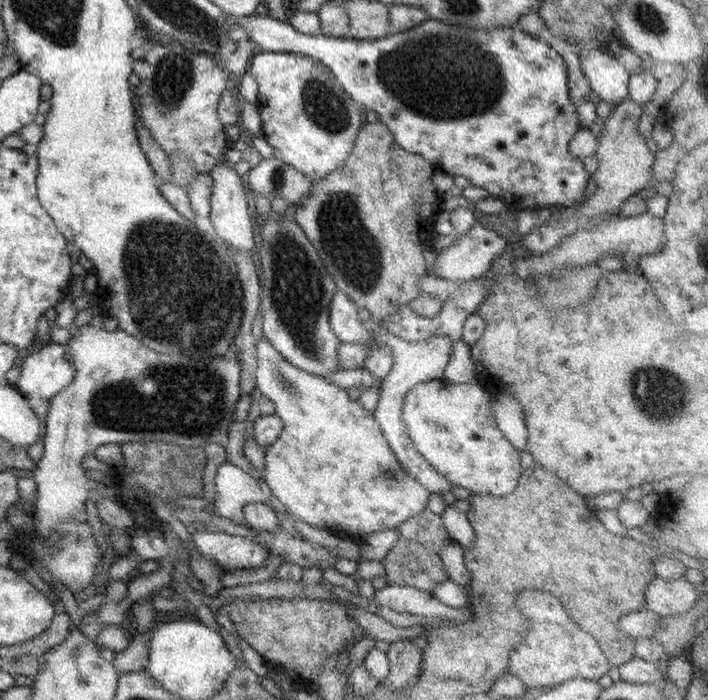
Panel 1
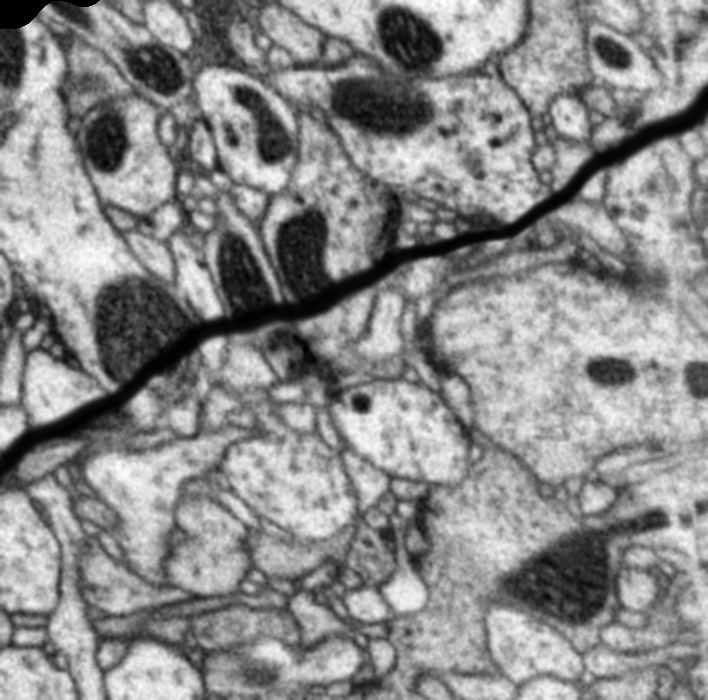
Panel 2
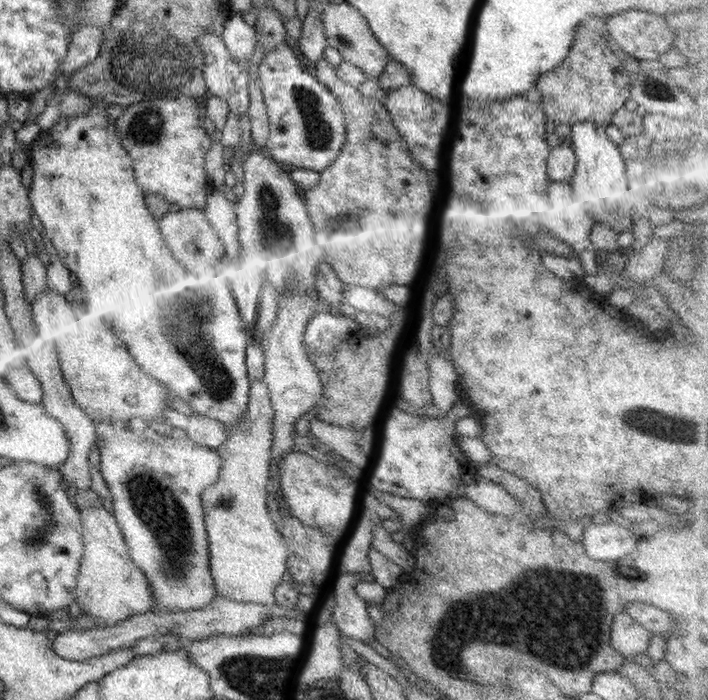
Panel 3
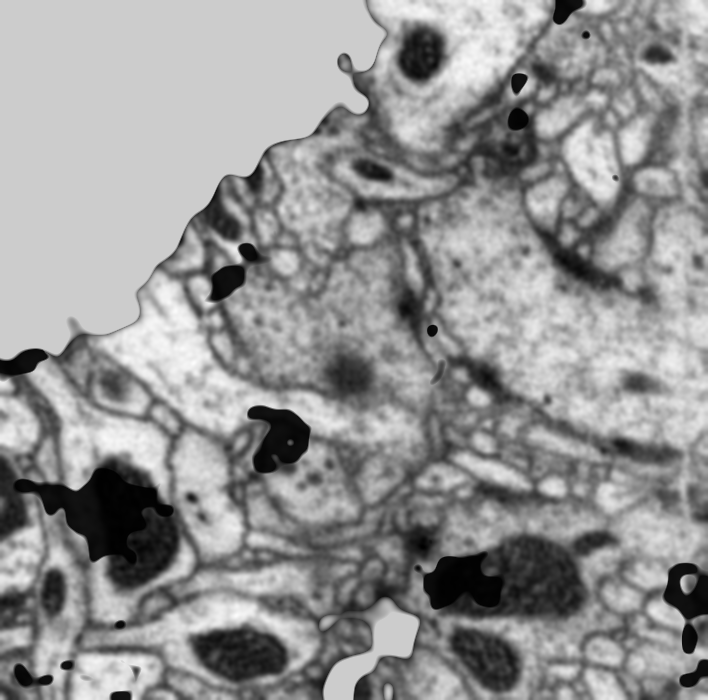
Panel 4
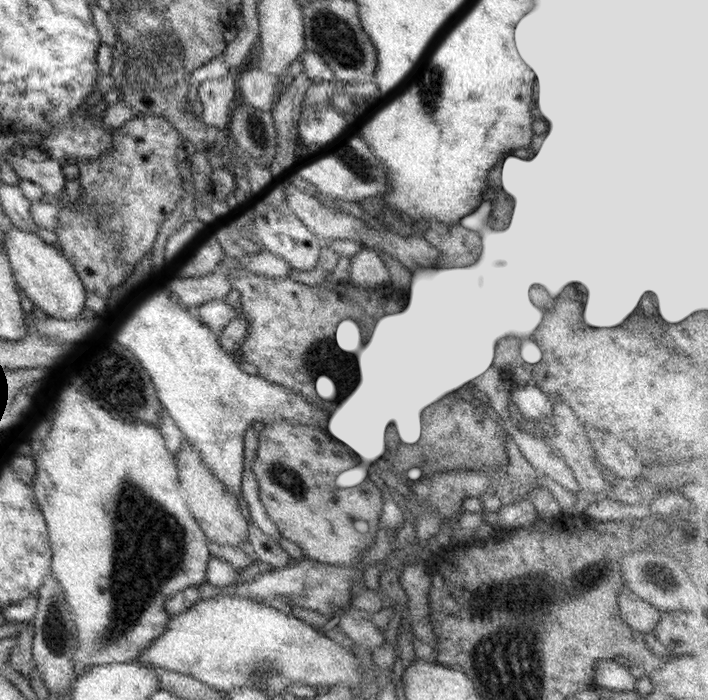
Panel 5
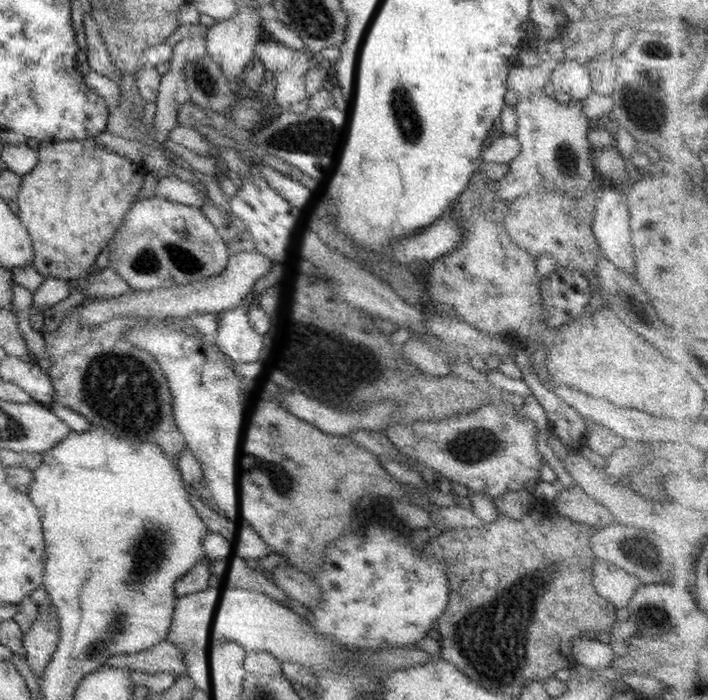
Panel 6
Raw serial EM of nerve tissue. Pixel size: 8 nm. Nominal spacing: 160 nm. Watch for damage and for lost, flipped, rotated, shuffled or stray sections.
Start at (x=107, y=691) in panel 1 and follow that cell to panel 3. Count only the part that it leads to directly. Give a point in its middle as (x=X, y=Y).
(x=35, y=679)

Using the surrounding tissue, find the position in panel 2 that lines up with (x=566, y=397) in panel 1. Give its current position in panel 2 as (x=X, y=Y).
(x=515, y=387)

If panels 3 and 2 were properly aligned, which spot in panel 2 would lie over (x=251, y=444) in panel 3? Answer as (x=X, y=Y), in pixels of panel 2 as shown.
(x=217, y=439)

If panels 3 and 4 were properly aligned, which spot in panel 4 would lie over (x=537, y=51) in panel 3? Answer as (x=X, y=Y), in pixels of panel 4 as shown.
(x=523, y=16)

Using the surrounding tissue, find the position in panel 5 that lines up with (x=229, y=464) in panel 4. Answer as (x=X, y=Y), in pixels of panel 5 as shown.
(x=236, y=467)

